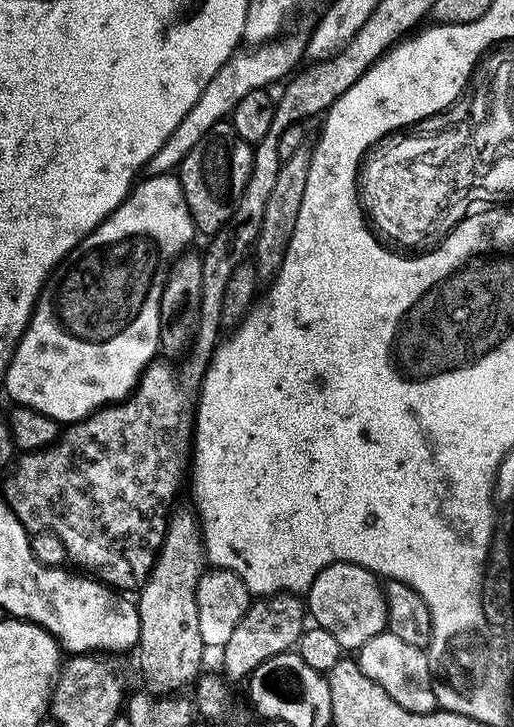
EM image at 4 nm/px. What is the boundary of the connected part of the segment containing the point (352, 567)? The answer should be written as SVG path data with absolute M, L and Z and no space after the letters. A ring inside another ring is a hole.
M331 564L314 578L306 593L306 612L315 627L330 630L346 650L359 650L388 623L384 589L375 572L357 564Z

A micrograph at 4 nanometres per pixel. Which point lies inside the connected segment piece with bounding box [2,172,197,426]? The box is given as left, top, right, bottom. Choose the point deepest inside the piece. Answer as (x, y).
(96, 327)

